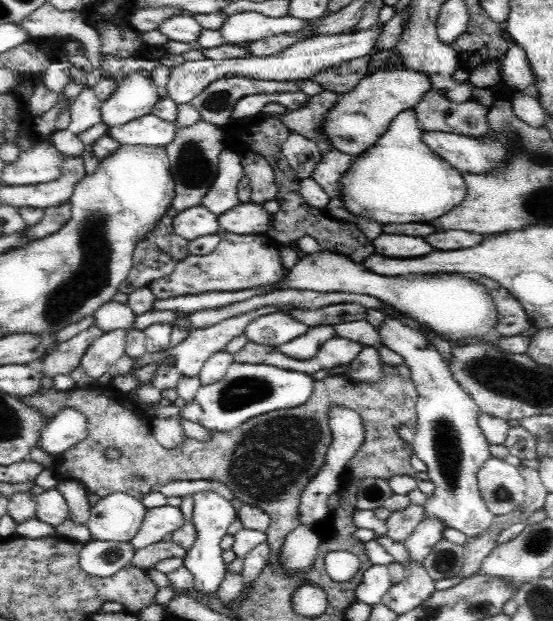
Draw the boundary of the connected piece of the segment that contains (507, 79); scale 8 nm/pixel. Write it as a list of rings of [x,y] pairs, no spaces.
[[[511,41],[501,58],[501,82],[514,90],[525,92],[532,84],[530,68],[524,48]]]

